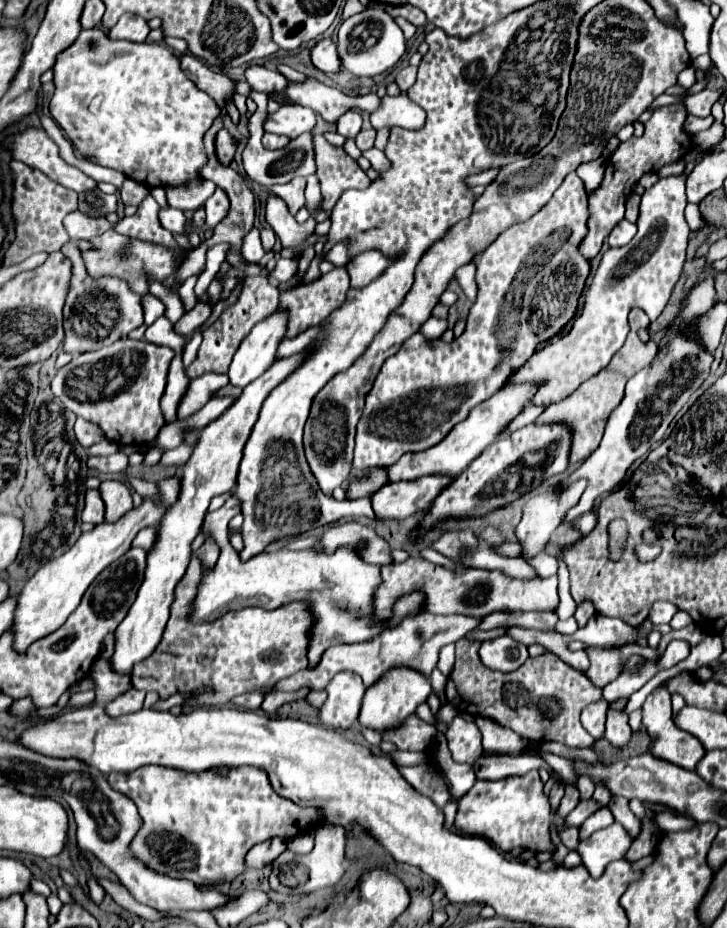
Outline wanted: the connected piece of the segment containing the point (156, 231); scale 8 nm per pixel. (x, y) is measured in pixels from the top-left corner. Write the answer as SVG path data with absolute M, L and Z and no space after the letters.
M148 195L148 197L140 203L136 215L124 217L122 221L118 221L118 223L114 225L114 229L116 229L116 233L128 235L128 237L132 237L132 239L150 241L150 243L168 247L168 249L172 249L178 257L186 259L186 251L174 241L172 233L166 231L166 229L162 229L160 221L158 221L158 211L160 211L158 203L152 199L152 195Z

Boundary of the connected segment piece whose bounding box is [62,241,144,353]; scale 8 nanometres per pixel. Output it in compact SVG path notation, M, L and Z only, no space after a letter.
M68 241L62 247L62 253L72 261L72 279L64 303L64 351L66 353L84 353L112 345L114 341L126 337L132 329L144 323L142 317L142 295L134 293L126 281L118 277L100 277L92 279L86 273L82 253L76 243Z

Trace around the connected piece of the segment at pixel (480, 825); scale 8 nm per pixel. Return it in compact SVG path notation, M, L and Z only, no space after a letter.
M538 771L502 781L476 781L476 785L458 801L454 825L458 831L488 839L500 851L510 851L516 847L546 851L554 847L550 839L550 823L554 823L560 843L574 851L578 845L578 827L564 827L564 819L556 813L550 813L550 803L542 789L544 785Z

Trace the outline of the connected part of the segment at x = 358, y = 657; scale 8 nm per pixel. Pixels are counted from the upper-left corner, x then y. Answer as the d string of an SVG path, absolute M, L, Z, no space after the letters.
M420 613L418 617L406 617L400 625L388 627L370 641L354 643L354 645L336 645L324 651L322 661L316 669L304 669L296 675L284 679L282 683L276 683L278 691L298 691L302 687L310 689L324 689L328 681L338 671L352 671L364 679L364 685L370 687L382 673L392 669L392 665L408 665L412 669L418 669L424 675L430 675L432 669L438 663L438 653L444 645L456 643L466 633L474 631L480 625L480 619L466 617L466 615L430 615Z

